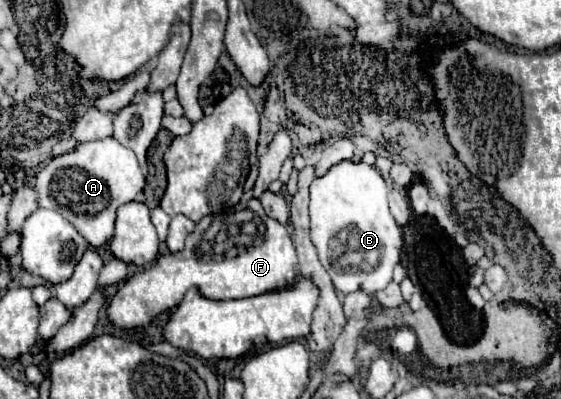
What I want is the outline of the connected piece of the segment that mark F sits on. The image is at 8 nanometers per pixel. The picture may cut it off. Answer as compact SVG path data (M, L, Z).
M237 205L219 215L203 217L187 237L183 251L161 255L153 267L127 279L123 289L111 299L107 315L121 329L145 327L155 315L177 307L189 287L199 287L207 299L243 299L293 287L299 275L289 231L267 217L261 205Z

